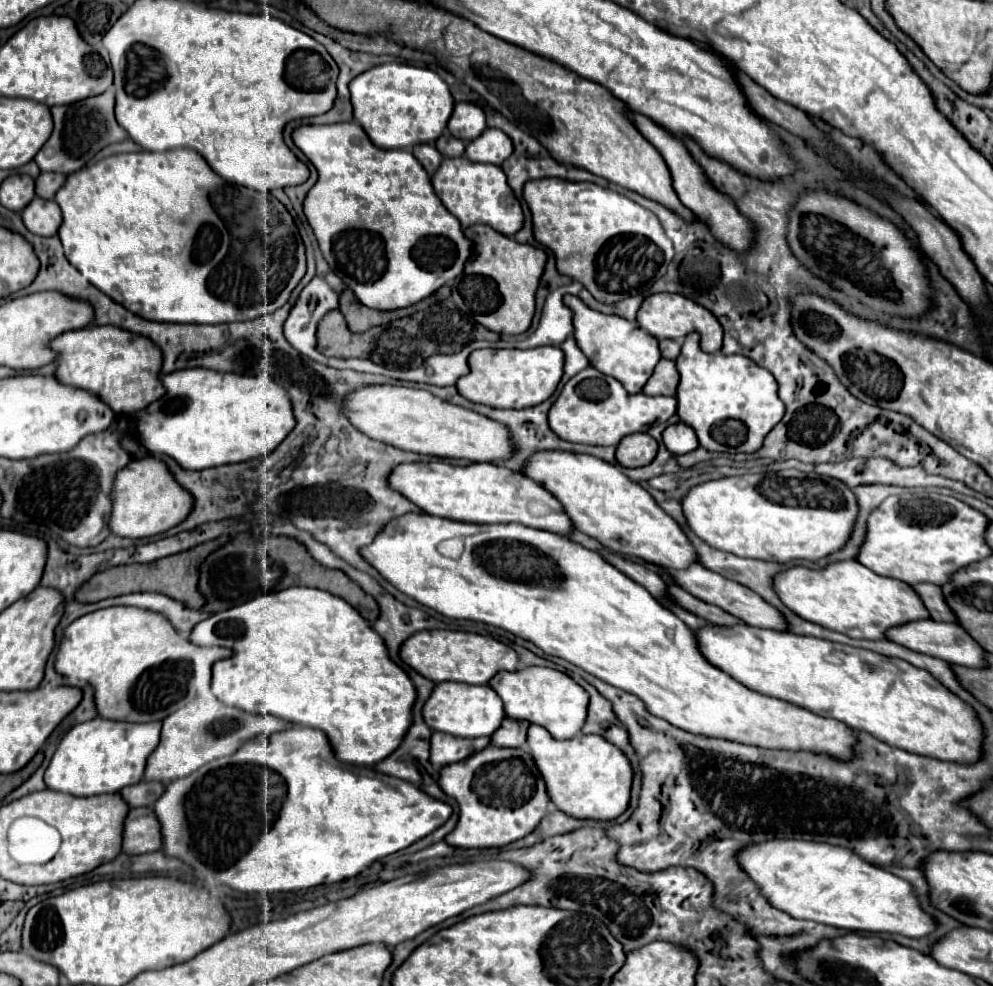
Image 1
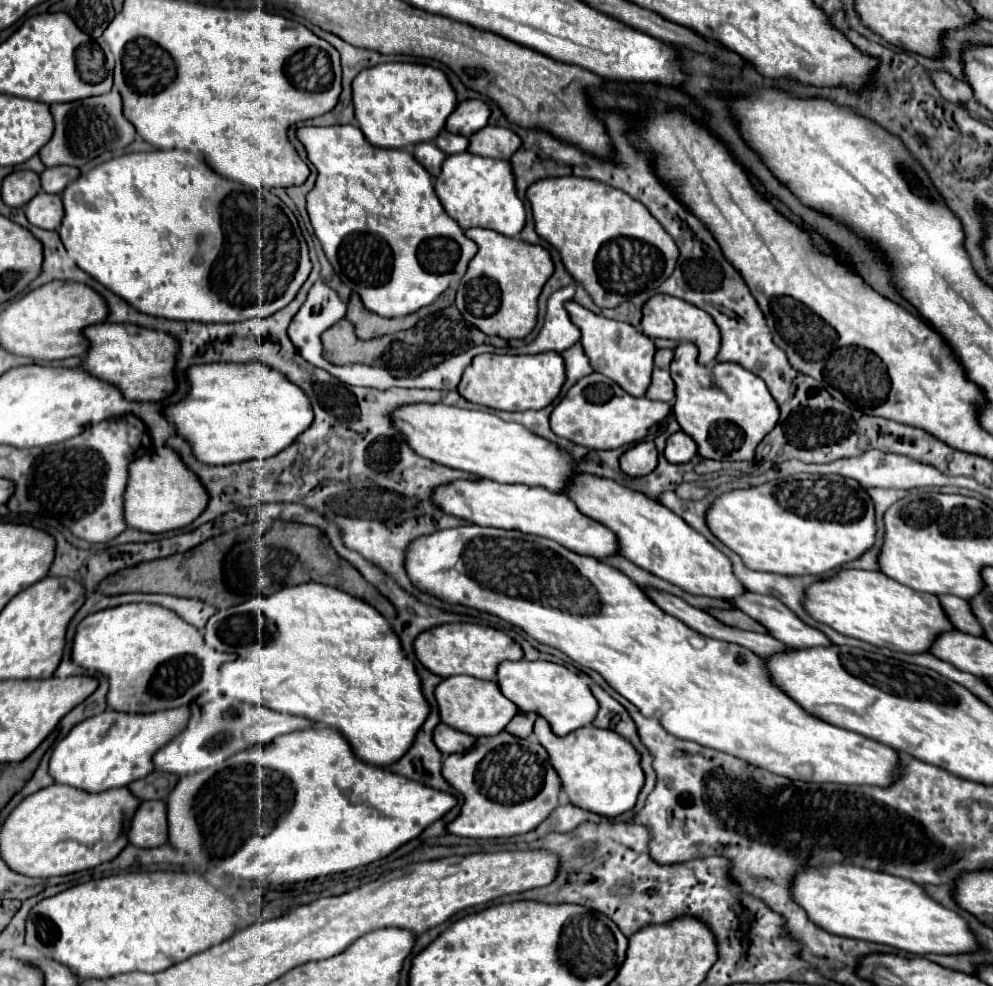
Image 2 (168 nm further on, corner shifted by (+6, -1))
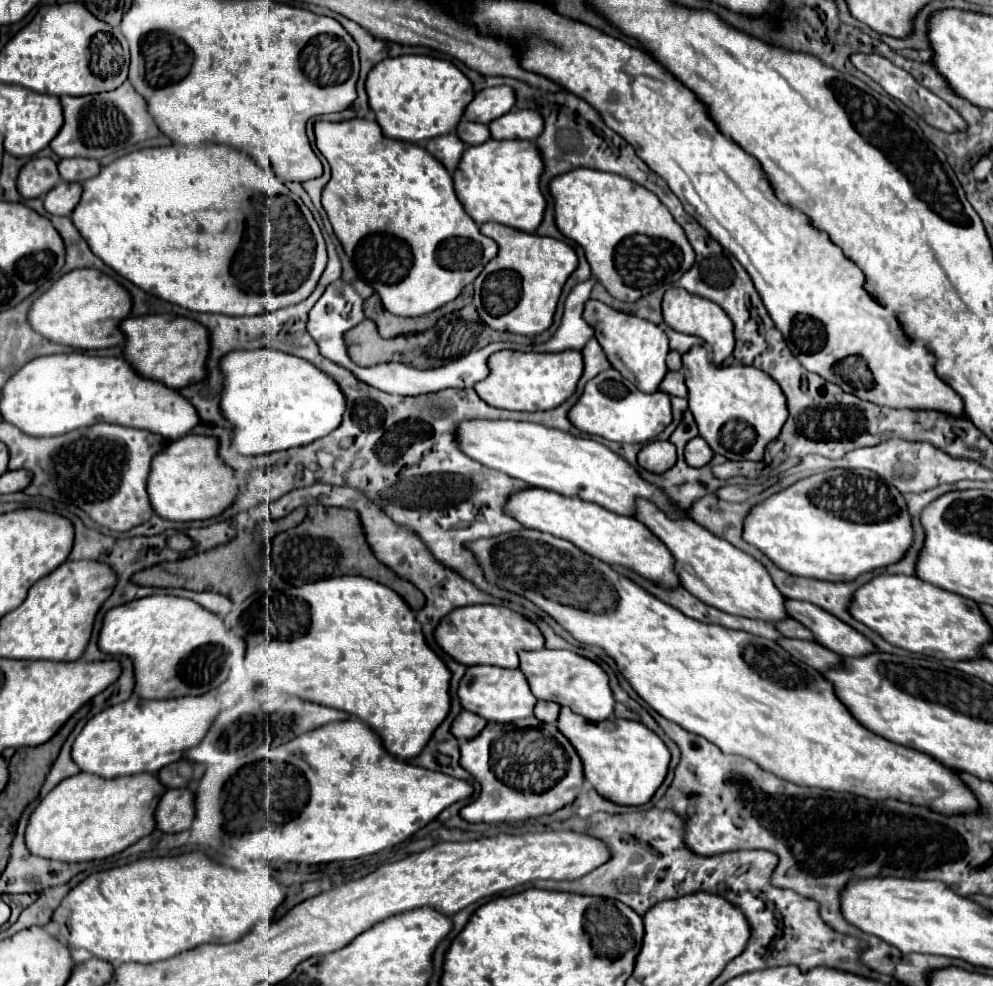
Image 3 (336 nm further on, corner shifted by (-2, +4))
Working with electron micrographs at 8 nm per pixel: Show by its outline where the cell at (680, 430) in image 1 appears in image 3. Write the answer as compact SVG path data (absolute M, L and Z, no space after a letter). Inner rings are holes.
M700 437L692 439L692 443L688 443L686 451L684 451L684 457L686 457L686 463L690 467L704 467L712 461L714 457L714 451L708 447L708 443Z

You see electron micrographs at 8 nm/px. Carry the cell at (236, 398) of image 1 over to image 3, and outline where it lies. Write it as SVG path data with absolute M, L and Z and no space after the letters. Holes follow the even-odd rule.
M264 347L230 351L220 367L226 375L220 409L234 429L232 449L240 455L266 455L302 447L326 437L342 423L346 397L340 385L306 359Z

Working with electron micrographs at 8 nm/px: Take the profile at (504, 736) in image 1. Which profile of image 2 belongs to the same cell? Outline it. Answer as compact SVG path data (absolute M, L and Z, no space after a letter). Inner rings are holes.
M518 712L516 716L514 716L514 720L506 726L506 730L510 732L510 734L516 734L516 736L520 736L520 738L528 738L530 734L532 734L532 724L534 724L534 716L532 714L524 714L524 712Z

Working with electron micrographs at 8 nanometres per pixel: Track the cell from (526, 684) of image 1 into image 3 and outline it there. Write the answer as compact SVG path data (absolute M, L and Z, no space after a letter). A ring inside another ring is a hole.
M520 651L520 669L524 671L532 693L538 699L556 701L558 705L566 705L588 721L604 721L614 713L614 695L610 689L610 679L606 671L592 659L582 657L572 651Z

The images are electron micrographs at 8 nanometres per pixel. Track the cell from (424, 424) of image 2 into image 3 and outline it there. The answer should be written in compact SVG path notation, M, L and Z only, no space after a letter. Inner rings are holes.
M464 421L460 423L460 447L468 457L484 463L490 469L508 473L510 477L522 479L532 487L596 503L616 515L636 517L636 499L652 501L670 519L688 515L686 509L672 501L662 487L646 481L624 457L616 455L606 445L550 429L540 423Z

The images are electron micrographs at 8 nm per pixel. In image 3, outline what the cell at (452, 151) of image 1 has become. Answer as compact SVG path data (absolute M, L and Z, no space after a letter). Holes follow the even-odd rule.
M462 119L456 127L456 133L462 141L466 141L468 145L478 145L478 143L484 143L490 139L490 131L488 131L488 125L482 125L482 123L472 123L472 121L466 121Z

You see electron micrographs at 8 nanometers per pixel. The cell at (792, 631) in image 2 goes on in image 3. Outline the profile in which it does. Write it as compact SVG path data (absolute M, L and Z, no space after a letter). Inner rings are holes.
M788 599L786 607L792 619L808 625L808 629L814 631L816 641L820 641L824 647L832 651L838 651L838 655L864 657L876 653L876 647L868 637L860 635L850 625L842 623L822 607L804 601L794 601L794 599Z

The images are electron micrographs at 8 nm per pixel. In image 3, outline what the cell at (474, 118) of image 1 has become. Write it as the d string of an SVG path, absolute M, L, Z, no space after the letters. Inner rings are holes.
M508 85L486 87L474 95L472 103L466 107L464 117L468 121L488 125L490 121L508 113L514 107L514 103L516 103L516 95L514 95L512 87L508 87Z

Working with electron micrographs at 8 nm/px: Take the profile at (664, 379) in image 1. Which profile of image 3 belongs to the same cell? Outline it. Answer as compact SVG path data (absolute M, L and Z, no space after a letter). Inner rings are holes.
M668 371L660 387L662 387L662 391L666 391L668 395L688 397L688 389L686 389L686 383L684 383L684 375L678 373L678 371Z

